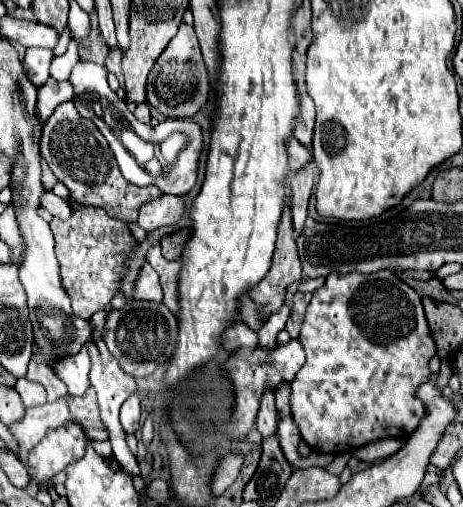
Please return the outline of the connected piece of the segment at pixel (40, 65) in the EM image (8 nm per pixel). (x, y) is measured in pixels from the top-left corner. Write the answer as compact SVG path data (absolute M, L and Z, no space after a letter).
M27 48L23 58L23 70L27 72L27 78L39 88L49 80L49 64L51 64L53 52L49 48Z

